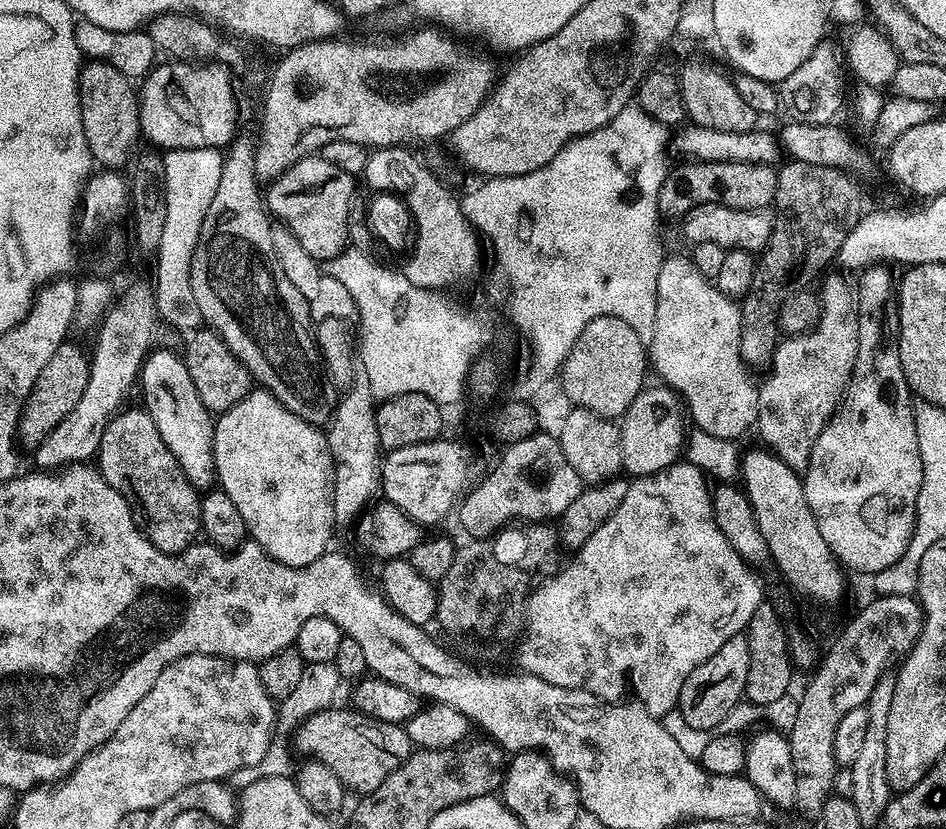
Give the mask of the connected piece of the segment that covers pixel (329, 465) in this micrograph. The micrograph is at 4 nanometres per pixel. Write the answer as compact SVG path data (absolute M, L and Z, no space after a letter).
M263 390L249 392L242 402L219 413L215 426L212 453L216 459L216 479L242 513L248 536L270 558L286 566L310 566L310 562L329 551L332 531L338 528L332 501L334 465L327 435L317 425L288 410L274 394Z

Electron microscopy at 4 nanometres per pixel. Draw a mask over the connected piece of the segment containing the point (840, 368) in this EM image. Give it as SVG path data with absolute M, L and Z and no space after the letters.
M832 288L822 296L821 319L810 334L802 336L788 336L781 339L770 361L772 373L765 378L764 384L759 385L758 418L754 425L755 431L765 445L775 452L790 470L803 474L808 468L810 454L814 450L814 442L818 434L828 425L828 420L836 409L840 407L840 400L854 370L854 358L858 354L858 322L856 321L854 296L851 291L844 288Z

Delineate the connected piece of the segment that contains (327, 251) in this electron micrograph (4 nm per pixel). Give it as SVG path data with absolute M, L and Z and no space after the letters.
M313 154L287 168L281 176L277 176L267 185L266 207L277 221L280 219L284 223L281 225L291 232L294 238L298 238L298 242L302 242L306 254L313 256L317 262L333 260L346 248L348 208L354 199L352 184L354 184L353 176L338 170L338 166L330 166L330 162L323 160L319 154Z

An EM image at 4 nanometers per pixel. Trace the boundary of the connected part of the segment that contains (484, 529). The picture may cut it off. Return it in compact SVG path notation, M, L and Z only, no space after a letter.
M537 431L530 438L507 445L503 451L488 477L481 484L479 481L458 505L460 524L469 537L494 536L513 522L548 522L559 518L580 493L582 482L574 466L566 462L559 439Z

